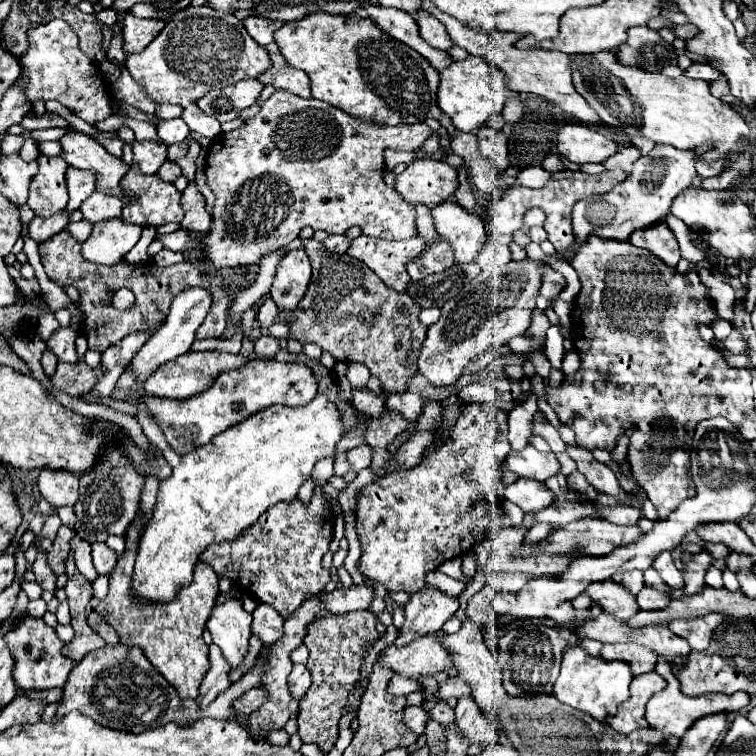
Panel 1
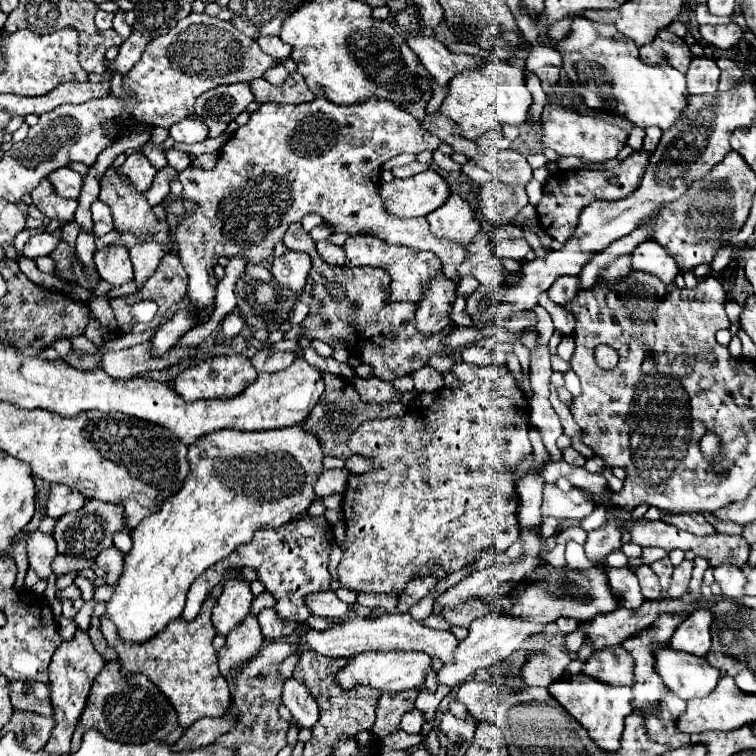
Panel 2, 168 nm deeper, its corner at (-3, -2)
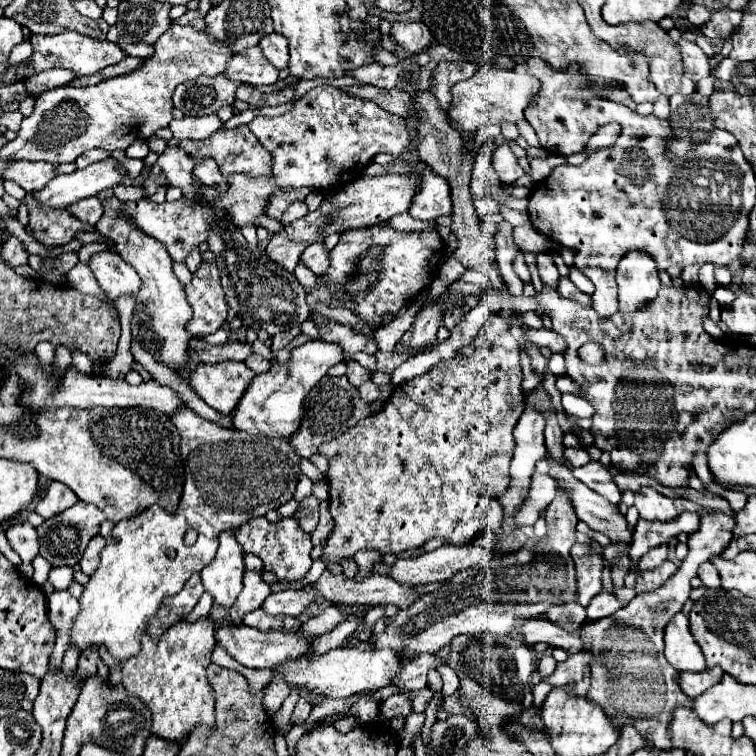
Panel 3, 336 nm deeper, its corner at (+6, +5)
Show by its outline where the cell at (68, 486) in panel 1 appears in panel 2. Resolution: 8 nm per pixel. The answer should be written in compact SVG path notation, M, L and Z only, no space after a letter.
M51 485L51 493L47 501L47 515L53 519L59 519L65 513L81 509L83 503L85 503L85 497L79 491L69 489L65 485Z

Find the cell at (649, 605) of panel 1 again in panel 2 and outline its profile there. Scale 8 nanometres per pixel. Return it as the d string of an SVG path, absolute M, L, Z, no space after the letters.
M641 565L641 569L635 571L637 579L639 579L639 585L641 585L641 591L643 591L643 597L645 599L655 599L659 597L659 581L657 581L657 575L651 571L651 567L647 565Z

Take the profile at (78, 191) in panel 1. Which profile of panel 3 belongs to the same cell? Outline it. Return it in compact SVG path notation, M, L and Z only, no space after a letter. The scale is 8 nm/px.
M12 162L12 166L8 166L8 180L20 184L26 192L38 192L52 178L60 174L70 174L74 170L76 164L48 166L48 162Z

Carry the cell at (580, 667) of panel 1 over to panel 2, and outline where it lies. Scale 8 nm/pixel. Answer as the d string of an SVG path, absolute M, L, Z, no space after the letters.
M575 675L571 681L559 679L559 681L551 683L549 693L569 715L573 715L587 729L589 739L593 739L601 751L613 753L621 747L619 741L621 741L625 717L633 713L631 687L609 687L609 685L601 685L593 679L589 679L585 675Z

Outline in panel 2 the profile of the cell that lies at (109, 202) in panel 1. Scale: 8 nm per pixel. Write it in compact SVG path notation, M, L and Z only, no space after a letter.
M99 199L91 205L91 215L93 215L93 233L95 235L105 235L109 231L113 231L113 219L111 219L111 209L101 203Z

